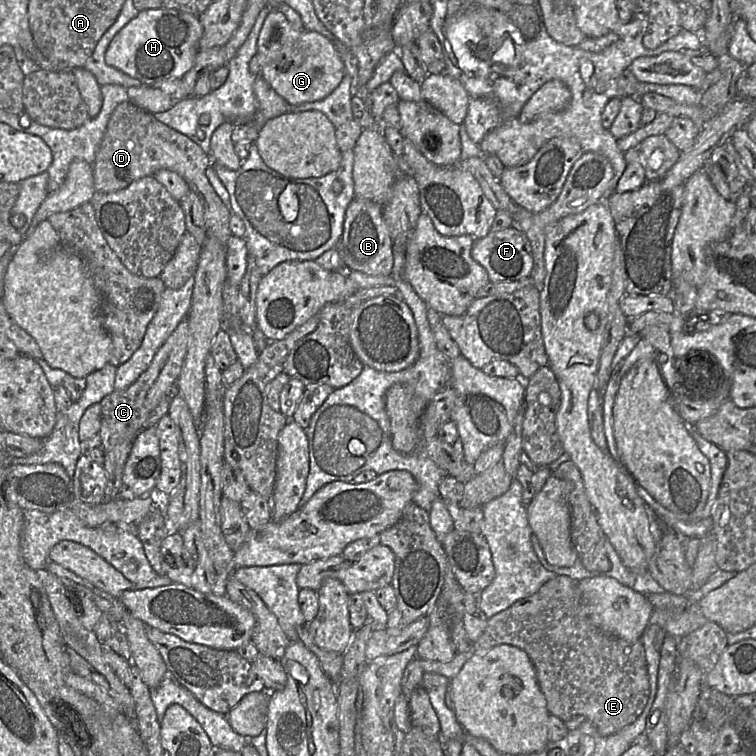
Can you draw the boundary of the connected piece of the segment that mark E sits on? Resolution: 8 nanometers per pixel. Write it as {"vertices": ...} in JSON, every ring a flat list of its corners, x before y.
{"vertices":[[557,576,545,582,533,595,488,618,487,627,473,643,472,650,477,653,501,644,517,647,528,655,544,696,545,715,554,716,561,722,580,715,589,720,600,735,610,736,635,722,650,698,651,689,643,644,640,640,630,642,612,636,596,626,582,606,578,581,572,578]]}

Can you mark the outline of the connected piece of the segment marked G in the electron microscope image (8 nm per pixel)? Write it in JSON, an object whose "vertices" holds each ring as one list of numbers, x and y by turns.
{"vertices":[[270,7,257,39,262,57,259,77,288,103,320,101,331,94,346,75,345,64,334,43,324,35,295,29,278,8]]}

